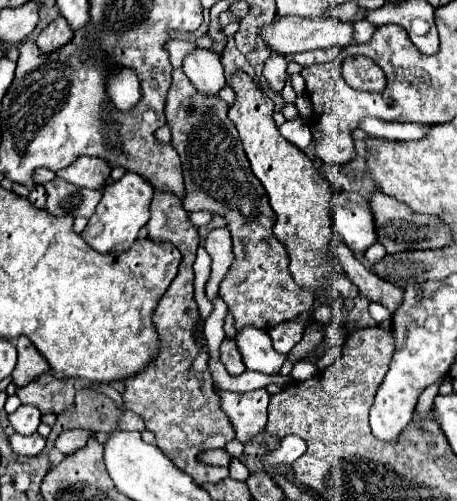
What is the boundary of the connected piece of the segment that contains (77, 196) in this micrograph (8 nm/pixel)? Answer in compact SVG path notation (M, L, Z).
M55 178L43 184L47 190L47 206L45 210L53 216L71 216L71 218L91 218L95 206L101 200L99 190L77 188L61 178Z

